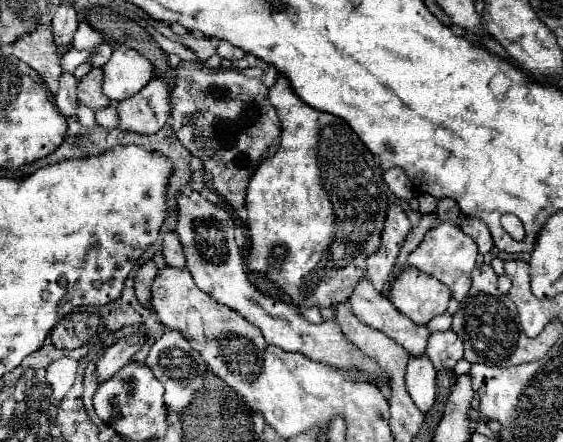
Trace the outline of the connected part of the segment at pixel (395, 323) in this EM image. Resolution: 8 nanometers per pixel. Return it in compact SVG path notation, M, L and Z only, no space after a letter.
M360 280L356 290L352 292L350 296L350 306L354 310L354 314L368 326L384 332L388 338L392 338L396 344L402 344L402 348L406 348L406 352L410 356L424 356L426 354L426 342L428 342L428 336L430 336L430 330L426 326L418 326L414 324L408 316L402 316L394 304L390 304L388 298L382 298L372 286L370 286L370 280Z

